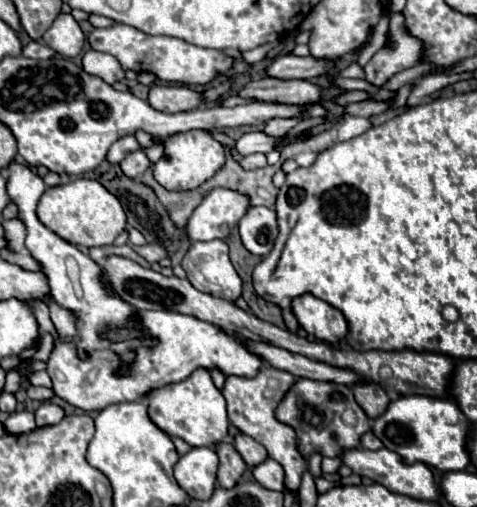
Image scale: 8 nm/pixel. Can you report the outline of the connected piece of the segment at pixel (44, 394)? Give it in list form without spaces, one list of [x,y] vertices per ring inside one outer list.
[[[26,386],[26,394],[32,398],[32,400],[38,400],[38,402],[48,402],[52,400],[54,396],[54,390],[52,388],[36,388],[36,386]]]

